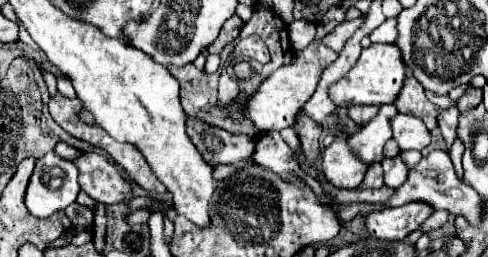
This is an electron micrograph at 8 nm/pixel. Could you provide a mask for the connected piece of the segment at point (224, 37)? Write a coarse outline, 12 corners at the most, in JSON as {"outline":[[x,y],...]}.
{"outline":[[240,16],[226,20],[208,54],[220,54],[226,44],[238,38],[244,22]]}

